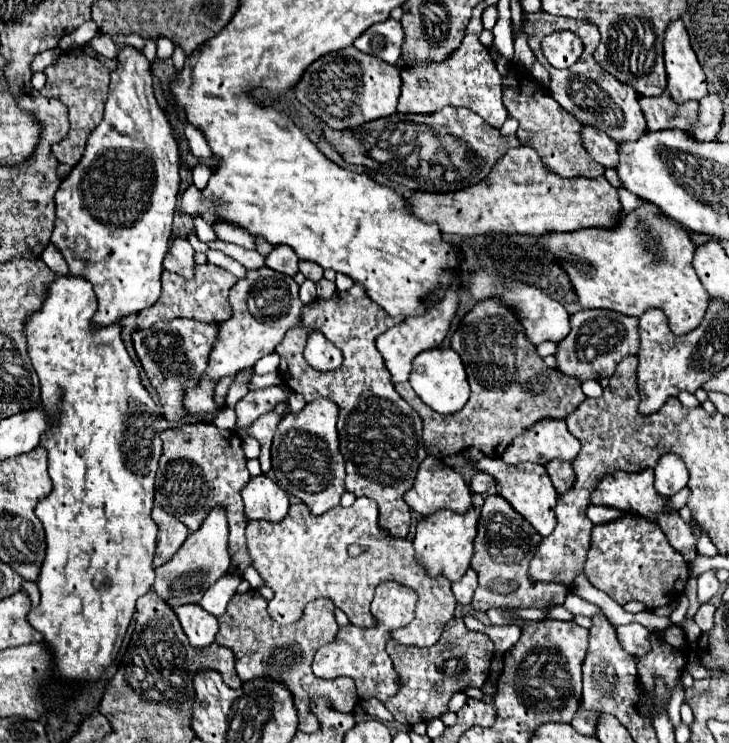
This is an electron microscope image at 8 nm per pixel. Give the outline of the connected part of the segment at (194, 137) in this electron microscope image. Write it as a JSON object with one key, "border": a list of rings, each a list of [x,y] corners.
{"border":[[[184,121],[184,135],[190,143],[190,151],[196,153],[197,159],[208,160],[212,157],[212,151],[210,151],[210,145],[208,145],[206,137],[194,125],[190,125],[188,121]]]}

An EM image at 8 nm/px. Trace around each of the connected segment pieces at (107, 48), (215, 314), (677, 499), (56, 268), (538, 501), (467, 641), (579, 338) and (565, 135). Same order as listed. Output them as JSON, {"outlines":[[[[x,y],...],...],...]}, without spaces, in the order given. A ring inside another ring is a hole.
{"outlines":[[[[100,33],[98,37],[94,37],[90,43],[88,43],[96,53],[108,57],[108,59],[116,59],[118,55],[118,47],[112,43],[112,37],[106,35],[106,33]]],[[[212,263],[196,265],[192,279],[184,279],[180,275],[164,271],[160,299],[150,309],[144,309],[142,313],[138,313],[136,323],[140,329],[148,329],[156,321],[164,321],[164,319],[168,321],[176,317],[188,317],[188,319],[196,319],[202,323],[224,323],[226,319],[232,317],[232,307],[228,303],[228,291],[236,285],[236,281],[238,279],[230,271],[218,265],[212,265]]],[[[682,489],[682,493],[676,493],[674,497],[670,497],[666,509],[668,509],[668,511],[680,511],[680,509],[686,505],[688,497],[690,497],[690,489]]],[[[48,245],[48,247],[44,249],[42,259],[44,259],[44,263],[46,263],[56,275],[60,275],[60,277],[70,275],[70,273],[68,273],[68,265],[66,265],[62,253],[58,253],[58,249],[54,249],[54,245]]],[[[484,457],[480,461],[474,463],[474,467],[490,473],[496,483],[498,483],[498,495],[502,495],[516,513],[520,513],[522,517],[526,517],[526,521],[530,525],[534,525],[534,529],[546,537],[552,533],[554,529],[554,507],[558,501],[558,493],[546,473],[546,469],[542,465],[534,465],[534,463],[518,463],[518,465],[506,465],[502,459],[492,459],[492,457]]],[[[452,619],[446,623],[440,641],[432,647],[408,647],[390,639],[386,651],[394,661],[394,669],[400,679],[400,691],[384,705],[398,723],[410,727],[414,723],[442,717],[448,711],[448,701],[456,691],[482,687],[490,675],[494,643],[488,635],[466,629],[462,619]]],[[[582,309],[570,317],[570,325],[572,331],[564,341],[560,341],[556,351],[556,369],[564,375],[576,377],[578,381],[600,381],[610,377],[626,353],[638,353],[640,349],[636,317],[610,313],[606,309]]],[[[510,63],[510,71],[508,77],[502,79],[502,87],[504,87],[504,107],[508,109],[508,115],[514,117],[518,121],[518,139],[522,145],[528,145],[532,149],[536,149],[538,157],[542,159],[544,167],[562,177],[562,179],[570,179],[570,177],[600,177],[604,175],[604,167],[598,165],[588,151],[582,145],[582,123],[578,123],[576,117],[570,117],[570,113],[566,113],[552,97],[550,91],[544,89],[542,85],[538,85],[534,81],[532,75],[528,75],[524,69],[520,69],[518,65]]]]}

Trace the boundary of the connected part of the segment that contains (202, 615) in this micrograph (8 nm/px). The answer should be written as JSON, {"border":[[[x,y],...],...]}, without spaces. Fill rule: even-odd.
{"border":[[[180,605],[174,609],[192,647],[206,647],[214,643],[218,631],[218,619],[210,615],[202,605]]]}

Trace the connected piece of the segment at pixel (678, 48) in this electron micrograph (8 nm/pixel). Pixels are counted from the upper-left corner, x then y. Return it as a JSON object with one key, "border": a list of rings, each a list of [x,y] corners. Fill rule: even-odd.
{"border":[[[680,19],[670,21],[664,31],[664,63],[668,93],[674,101],[700,101],[706,95],[706,77],[690,47],[688,33]]]}

